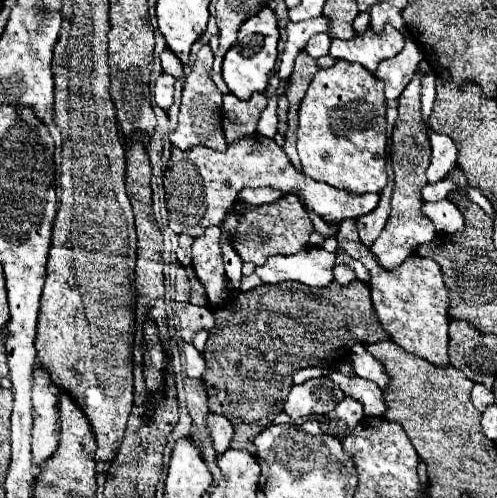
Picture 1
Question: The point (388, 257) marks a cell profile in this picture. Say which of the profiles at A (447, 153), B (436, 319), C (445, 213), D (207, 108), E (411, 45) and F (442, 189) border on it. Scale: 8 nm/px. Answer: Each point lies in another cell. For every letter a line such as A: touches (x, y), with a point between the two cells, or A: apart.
A: touches (430, 157)
B: touches (384, 267)
C: touches (428, 219)
D: apart
E: touches (404, 87)
F: touches (421, 194)

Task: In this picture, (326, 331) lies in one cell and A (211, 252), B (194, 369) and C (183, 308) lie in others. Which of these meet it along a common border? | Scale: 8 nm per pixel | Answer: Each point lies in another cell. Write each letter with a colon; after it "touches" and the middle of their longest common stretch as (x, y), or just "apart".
A: touches (227, 304)
B: touches (205, 364)
C: touches (214, 321)

